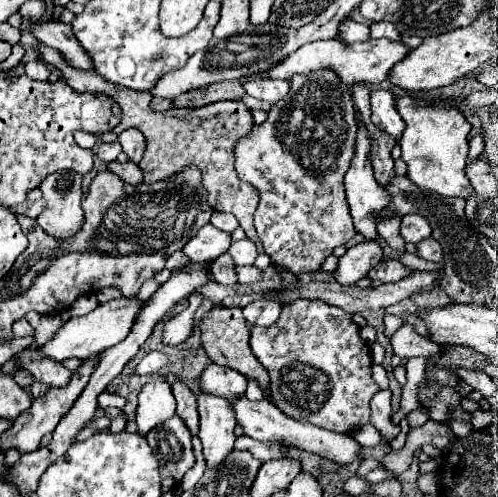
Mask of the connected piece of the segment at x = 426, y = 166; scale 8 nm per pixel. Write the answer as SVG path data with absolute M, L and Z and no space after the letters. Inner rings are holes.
M410 95L396 101L396 109L406 121L402 139L402 159L408 165L408 177L422 189L432 189L442 197L460 197L468 199L472 185L466 177L468 165L468 133L470 123L458 109L432 107L424 99L412 99Z

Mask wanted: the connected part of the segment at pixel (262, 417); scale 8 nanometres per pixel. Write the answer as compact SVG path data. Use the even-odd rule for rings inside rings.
M240 395L240 399L230 403L230 407L236 413L238 425L252 439L258 439L258 441L288 441L288 443L296 445L298 449L302 449L302 451L322 455L322 457L326 457L326 459L330 459L330 461L334 461L338 465L348 465L356 457L360 457L360 453L362 453L362 445L358 441L354 441L350 435L340 435L340 433L334 433L334 431L314 427L310 423L300 423L300 421L288 419L268 399L250 401L250 399L246 399L246 395Z

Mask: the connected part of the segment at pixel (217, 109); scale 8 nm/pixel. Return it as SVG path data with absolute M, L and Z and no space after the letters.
M40 45L40 59L58 67L68 85L74 87L76 91L92 91L92 93L104 93L110 99L116 99L116 103L122 109L122 123L118 123L112 133L122 133L124 129L136 127L144 133L146 137L146 153L144 153L140 169L144 171L144 179L146 183L156 183L160 179L168 179L180 171L184 171L184 167L188 165L196 165L202 173L202 183L204 189L210 193L210 207L212 211L228 211L232 215L236 215L240 227L246 231L246 237L252 239L254 243L258 243L258 251L264 253L260 239L256 235L256 227L254 227L254 211L258 207L258 189L244 183L242 179L238 179L236 169L234 169L234 145L238 139L246 137L252 127L254 127L254 117L252 111L240 101L218 101L200 109L168 109L164 113L156 113L150 109L150 101L152 95L148 91L132 91L126 87L116 87L114 83L108 83L106 79L100 79L100 75L92 73L92 71L78 71L74 67L70 67L62 55L46 45Z

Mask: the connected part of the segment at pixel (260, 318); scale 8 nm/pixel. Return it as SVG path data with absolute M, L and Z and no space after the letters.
M256 299L244 307L244 319L250 327L254 325L270 327L280 319L280 311L282 311L282 303L270 299Z

